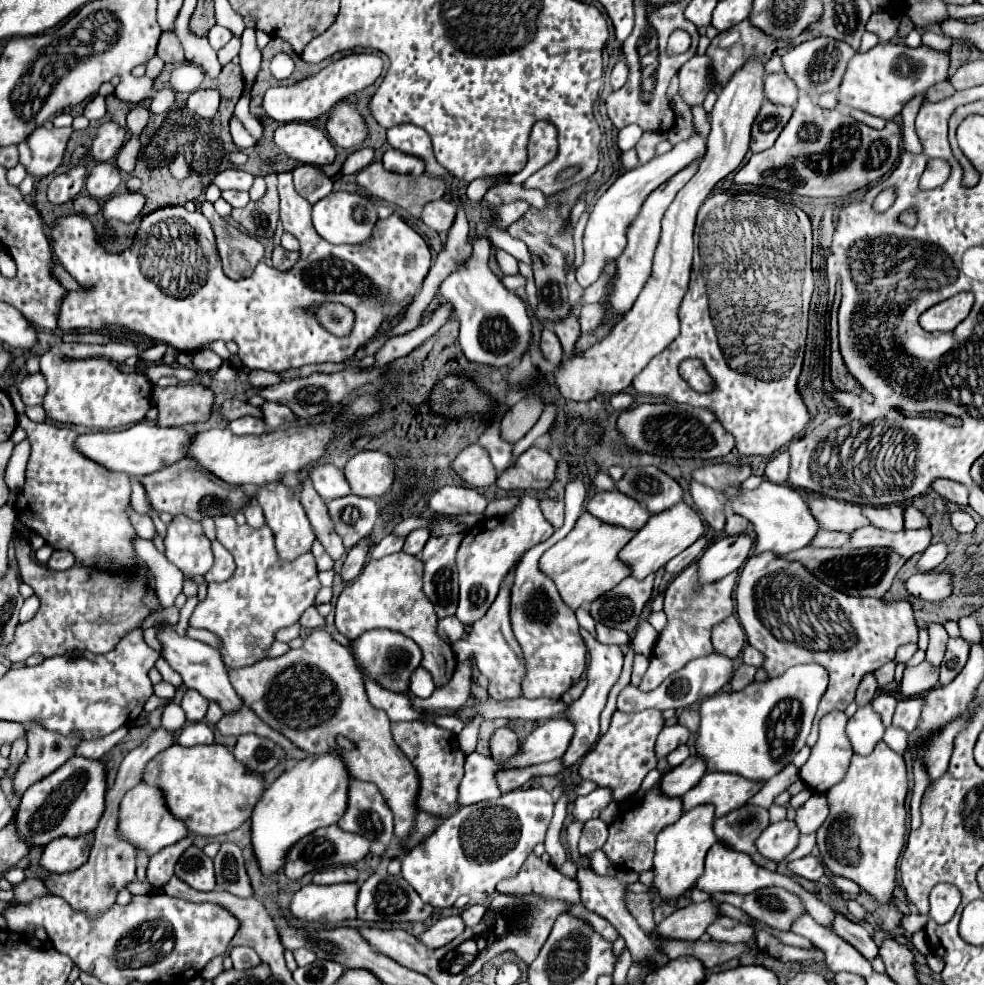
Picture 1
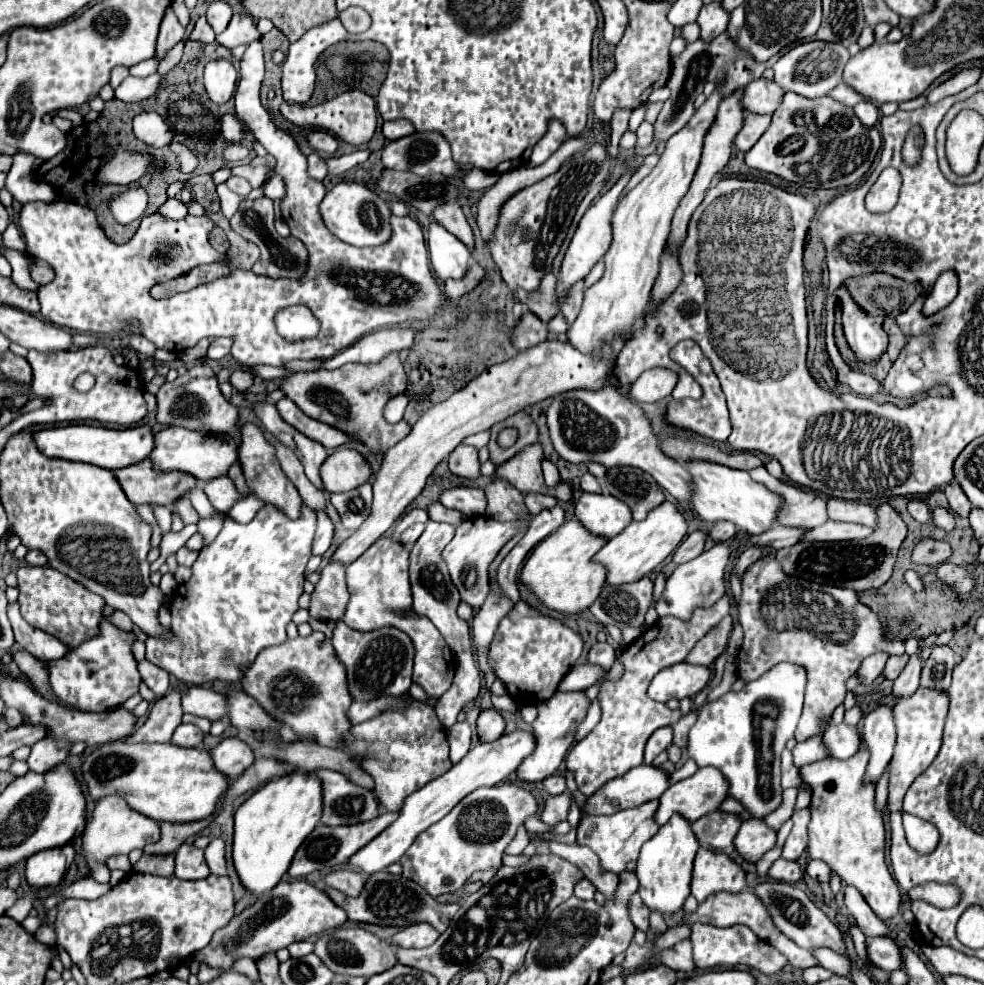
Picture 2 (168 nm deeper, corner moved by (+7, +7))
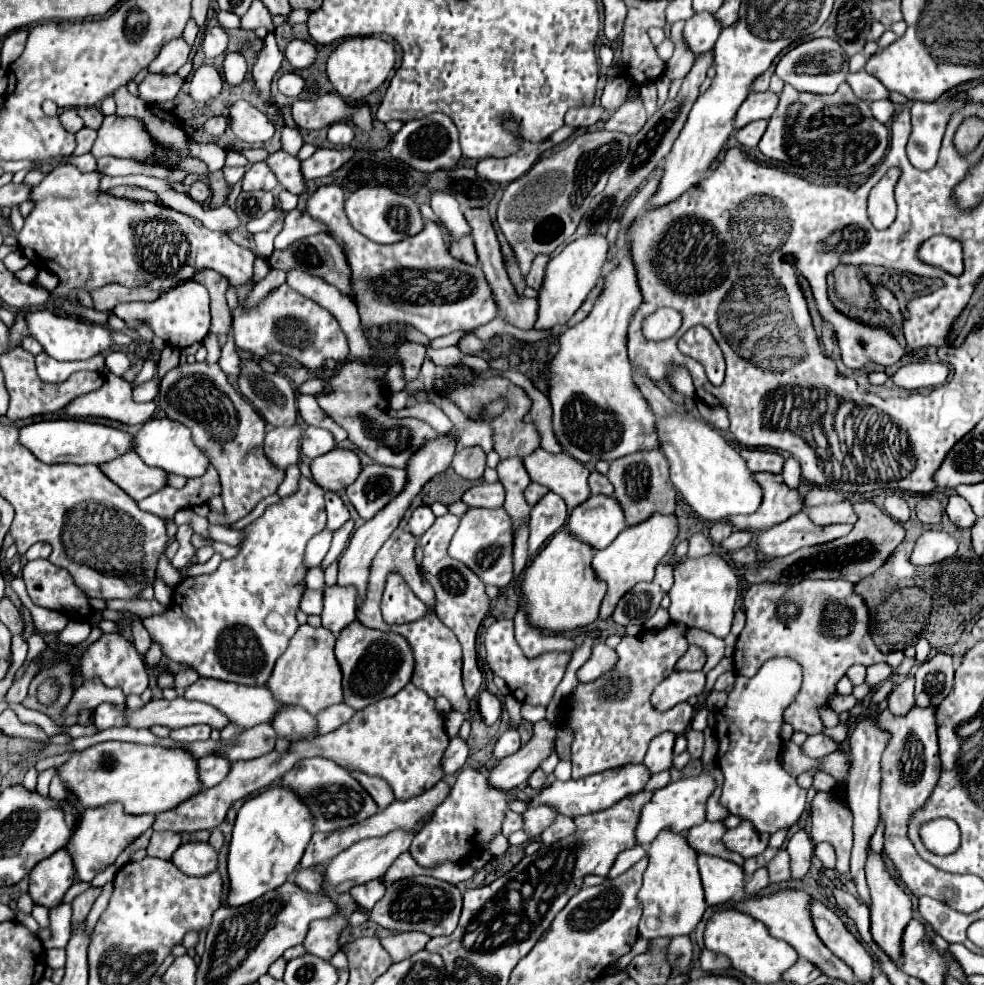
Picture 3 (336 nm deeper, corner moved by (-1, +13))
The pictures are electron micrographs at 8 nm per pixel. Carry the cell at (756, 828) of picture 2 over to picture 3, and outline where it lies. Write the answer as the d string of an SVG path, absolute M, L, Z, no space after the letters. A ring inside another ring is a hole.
M741 822L737 828L727 830L723 836L725 848L741 854L743 858L761 854L767 848L767 840L769 840L769 834L759 834L749 822Z

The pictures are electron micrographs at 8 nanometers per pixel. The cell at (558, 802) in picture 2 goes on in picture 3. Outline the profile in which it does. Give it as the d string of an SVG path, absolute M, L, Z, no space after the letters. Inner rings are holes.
M529 808L525 814L523 814L523 830L529 838L535 838L539 836L549 824L553 824L557 812L553 808Z

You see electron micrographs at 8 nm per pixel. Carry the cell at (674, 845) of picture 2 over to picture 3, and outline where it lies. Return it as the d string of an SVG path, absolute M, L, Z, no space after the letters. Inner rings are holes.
M661 832L657 840L649 844L649 866L643 872L643 886L639 890L639 904L643 916L639 922L639 936L643 938L675 938L689 936L707 910L703 898L701 878L697 870L697 852L687 844L681 834Z

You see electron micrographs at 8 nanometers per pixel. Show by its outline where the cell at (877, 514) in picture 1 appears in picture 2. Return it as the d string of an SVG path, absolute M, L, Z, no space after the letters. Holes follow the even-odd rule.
M831 498L827 502L829 506L829 516L831 520L841 520L841 522L857 522L865 526L877 526L879 514L877 508L865 502L853 502L853 500L837 500Z

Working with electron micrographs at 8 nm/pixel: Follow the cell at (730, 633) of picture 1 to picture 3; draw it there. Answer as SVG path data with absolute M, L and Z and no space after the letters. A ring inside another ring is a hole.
M689 646L687 652L681 656L681 660L677 662L675 670L701 670L703 664L705 664L703 650L697 646Z

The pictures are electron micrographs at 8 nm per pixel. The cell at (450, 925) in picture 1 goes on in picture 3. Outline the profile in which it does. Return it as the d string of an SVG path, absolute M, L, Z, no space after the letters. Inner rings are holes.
M403 932L403 934L391 934L387 938L381 938L381 946L389 952L393 962L401 962L413 956L415 952L423 950L429 940L431 938L423 932Z

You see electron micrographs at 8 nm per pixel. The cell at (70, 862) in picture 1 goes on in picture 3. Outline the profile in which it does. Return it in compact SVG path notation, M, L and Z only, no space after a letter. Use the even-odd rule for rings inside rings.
M65 848L57 850L49 858L41 860L29 874L29 896L35 904L45 908L57 908L63 902L65 892L71 888L73 862Z

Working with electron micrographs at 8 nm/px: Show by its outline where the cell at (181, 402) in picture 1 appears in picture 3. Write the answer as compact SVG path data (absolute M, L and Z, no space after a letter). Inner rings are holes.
M209 334L205 342L209 354L201 364L181 364L161 378L159 406L167 418L189 426L195 444L209 456L209 462L219 472L225 516L217 516L217 512L211 510L207 520L209 524L227 528L247 516L259 500L275 494L285 472L281 472L281 468L273 468L273 464L265 460L265 452L261 448L265 440L265 422L259 412L227 382L225 372L219 368L221 348L217 336Z

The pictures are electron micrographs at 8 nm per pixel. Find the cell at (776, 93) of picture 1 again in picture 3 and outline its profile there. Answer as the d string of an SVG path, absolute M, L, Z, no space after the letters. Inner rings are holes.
M771 90L767 92L751 92L749 98L745 100L745 104L737 110L737 116L735 116L735 130L747 126L749 122L753 120L769 120L771 114L775 112L779 104L779 96Z

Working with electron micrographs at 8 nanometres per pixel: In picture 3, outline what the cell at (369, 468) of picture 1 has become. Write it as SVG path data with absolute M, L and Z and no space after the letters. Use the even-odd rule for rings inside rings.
M335 448L311 462L311 478L323 490L339 492L353 484L361 472L359 456L351 450Z

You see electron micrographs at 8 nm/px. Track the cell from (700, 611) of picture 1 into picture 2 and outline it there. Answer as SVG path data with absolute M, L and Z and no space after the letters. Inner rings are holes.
M725 594L719 598L711 608L697 608L693 618L681 622L679 618L659 618L657 626L651 626L637 638L621 656L625 666L625 674L617 682L603 682L599 690L599 702L603 718L597 728L579 740L565 758L567 770L573 772L579 790L589 796L593 790L599 790L605 782L627 774L631 768L643 764L643 748L647 738L661 726L671 726L681 718L679 709L671 710L664 703L655 702L647 696L647 686L651 678L667 666L683 662L683 658L693 650L693 646L711 630L715 628L725 614L729 614L731 602Z

